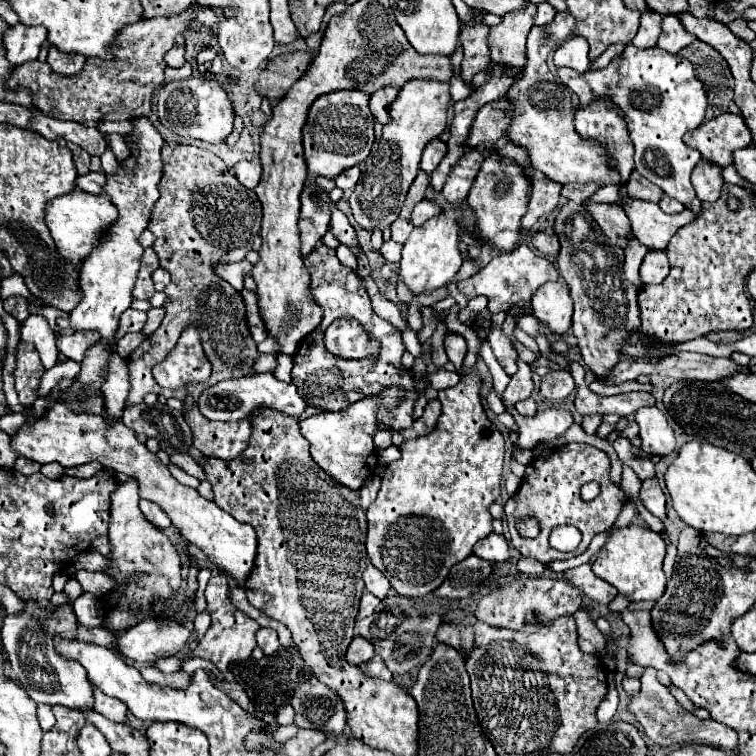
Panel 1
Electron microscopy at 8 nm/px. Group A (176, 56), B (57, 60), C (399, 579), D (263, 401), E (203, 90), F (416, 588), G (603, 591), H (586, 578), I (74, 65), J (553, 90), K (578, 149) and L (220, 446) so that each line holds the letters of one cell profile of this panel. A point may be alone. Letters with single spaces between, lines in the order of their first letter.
A
B I
C F
D
E
G H
J K
L

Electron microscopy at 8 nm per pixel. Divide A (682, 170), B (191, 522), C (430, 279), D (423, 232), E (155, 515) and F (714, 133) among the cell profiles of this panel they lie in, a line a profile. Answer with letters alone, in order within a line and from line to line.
A
B
C D
E
F

